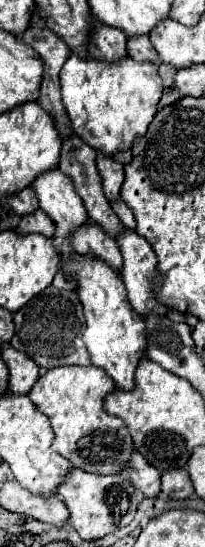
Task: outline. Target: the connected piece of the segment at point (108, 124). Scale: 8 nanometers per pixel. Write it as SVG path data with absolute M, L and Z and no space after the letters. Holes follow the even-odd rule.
M92 19L88 53L90 57L106 61L82 59L76 53L70 53L60 71L62 103L70 117L72 131L90 147L114 155L116 151L130 149L134 137L146 133L158 109L154 105L158 105L162 95L162 79L158 75L158 65L150 61L134 61L126 55L126 35L120 33L118 27L104 25L98 19ZM116 57L122 59L116 61Z

